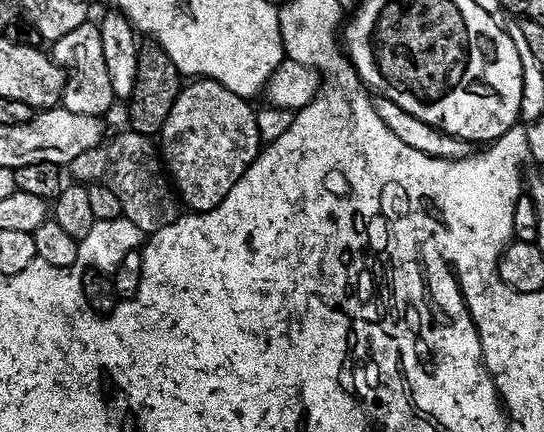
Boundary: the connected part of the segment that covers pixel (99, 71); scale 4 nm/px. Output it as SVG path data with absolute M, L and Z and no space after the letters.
M87 22L76 26L76 30L64 34L64 38L53 41L52 55L66 74L66 85L62 88L61 107L72 110L72 114L88 114L105 117L105 112L116 103L112 82L108 82L108 69L104 66L104 46L100 46L100 30L97 23Z

